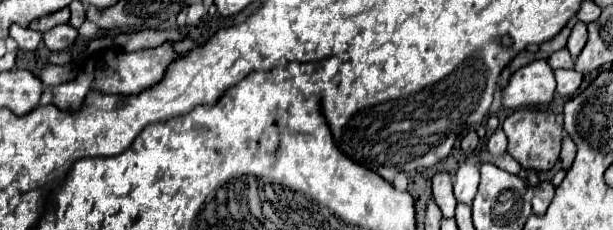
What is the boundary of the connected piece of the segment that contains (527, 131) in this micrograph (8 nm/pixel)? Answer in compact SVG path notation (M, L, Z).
M516 109L512 115L504 119L502 131L508 137L508 153L520 163L522 169L542 173L542 171L550 171L556 165L560 157L562 137L564 137L564 123L562 123L562 117L556 115L554 111Z

